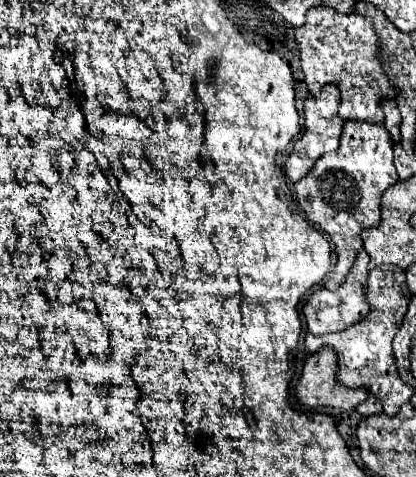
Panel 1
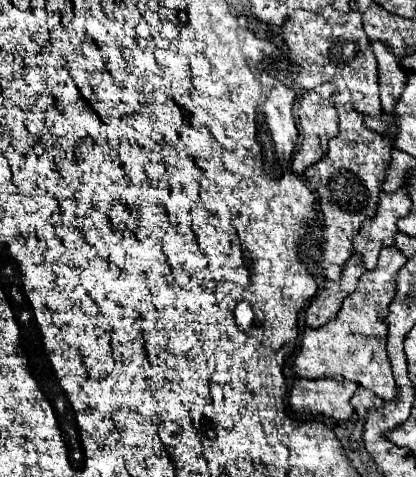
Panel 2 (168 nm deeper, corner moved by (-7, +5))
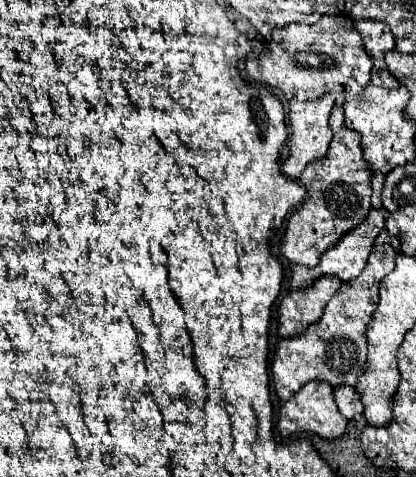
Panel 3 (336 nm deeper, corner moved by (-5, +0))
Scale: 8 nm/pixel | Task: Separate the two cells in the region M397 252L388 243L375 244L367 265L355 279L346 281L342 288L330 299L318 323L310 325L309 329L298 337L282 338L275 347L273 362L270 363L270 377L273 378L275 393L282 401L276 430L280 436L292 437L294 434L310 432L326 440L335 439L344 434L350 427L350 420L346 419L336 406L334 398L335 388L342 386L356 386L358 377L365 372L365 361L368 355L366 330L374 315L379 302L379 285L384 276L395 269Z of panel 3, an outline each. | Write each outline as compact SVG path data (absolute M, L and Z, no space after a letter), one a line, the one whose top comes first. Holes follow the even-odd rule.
M375 244L362 273L342 285L326 305L318 323L310 325L298 337L282 338L277 343L273 362L270 363L270 377L282 402L313 380L327 381L332 388L356 386L358 377L365 372L368 355L366 330L378 307L379 285L384 276L394 271L396 256L392 245Z
M313 380L301 387L290 399L282 402L276 425L276 430L280 436L286 438L292 437L294 434L310 432L330 440L343 435L345 430L350 427L351 422L336 406L334 391L335 388L332 388L332 385L328 384L327 381Z

